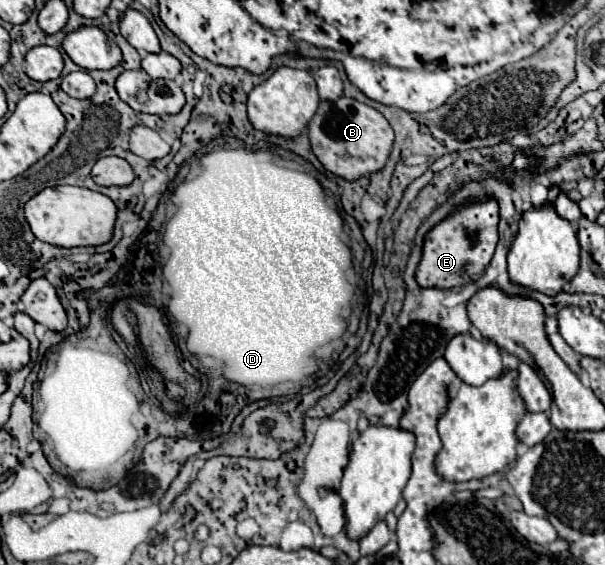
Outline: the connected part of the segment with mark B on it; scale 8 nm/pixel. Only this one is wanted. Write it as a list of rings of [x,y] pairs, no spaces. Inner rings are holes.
[[[331,65],[321,67],[313,73],[313,77],[317,81],[321,99],[325,99],[319,103],[319,109],[309,123],[309,139],[311,139],[311,149],[315,157],[321,161],[321,165],[329,173],[343,177],[347,181],[369,177],[381,171],[393,147],[393,129],[387,123],[387,119],[369,105],[363,105],[349,97],[341,97],[343,83],[335,67]]]

